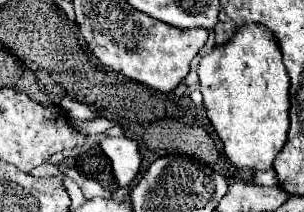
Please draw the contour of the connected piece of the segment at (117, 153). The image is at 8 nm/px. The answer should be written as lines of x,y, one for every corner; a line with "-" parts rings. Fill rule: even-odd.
106,137
100,141
100,147
112,163
112,175
118,187
128,187
138,175
140,167
138,143
128,137

